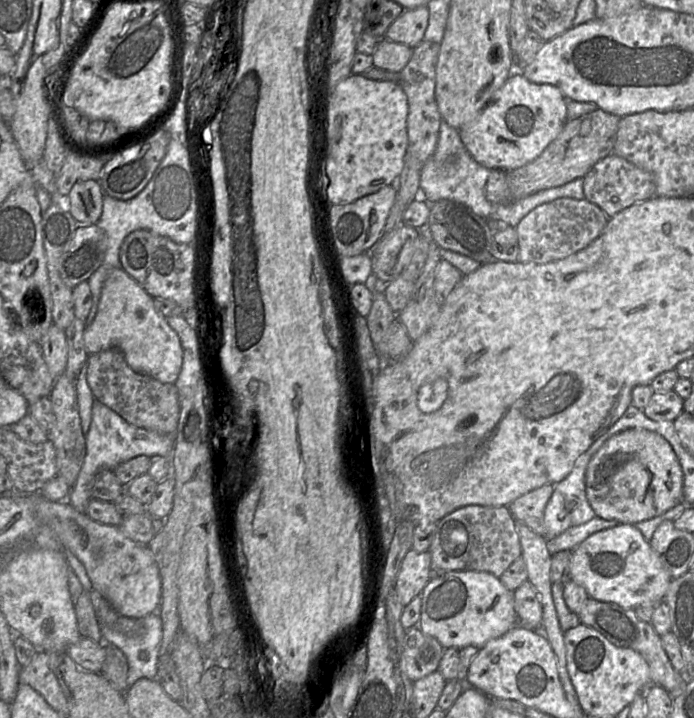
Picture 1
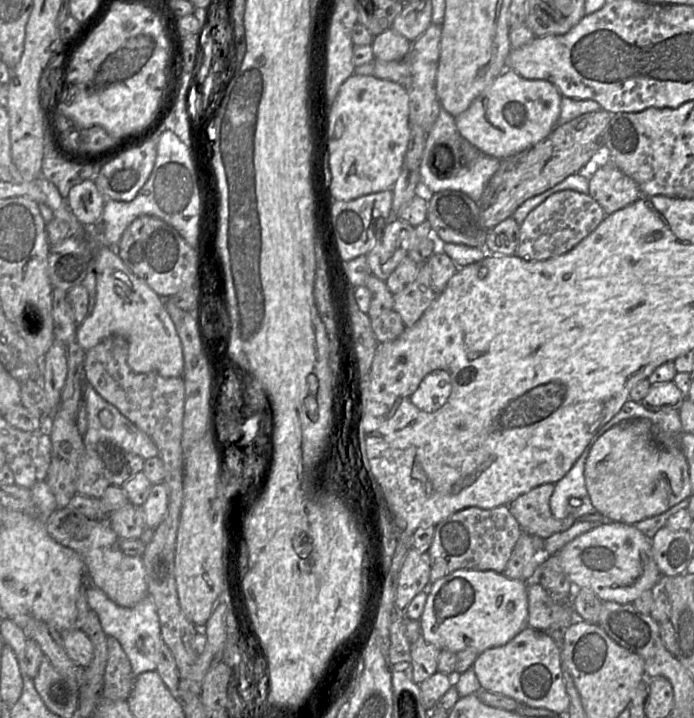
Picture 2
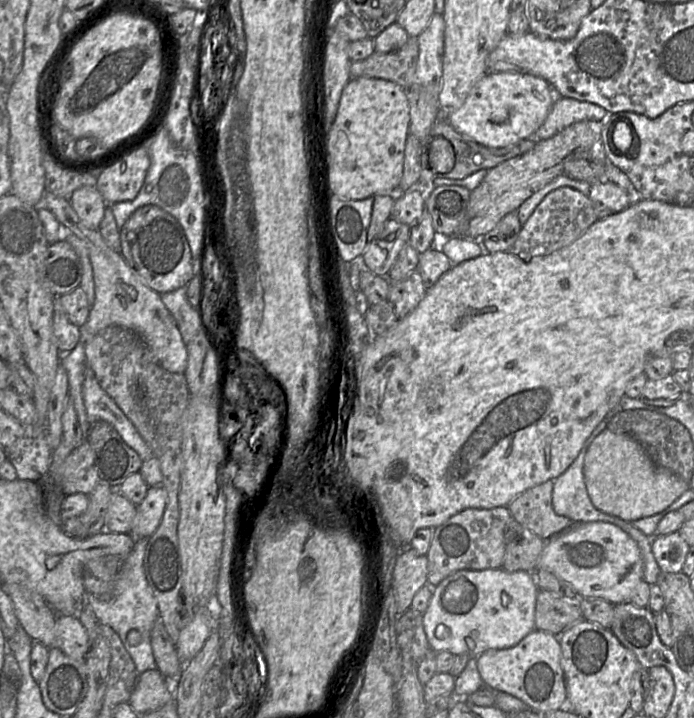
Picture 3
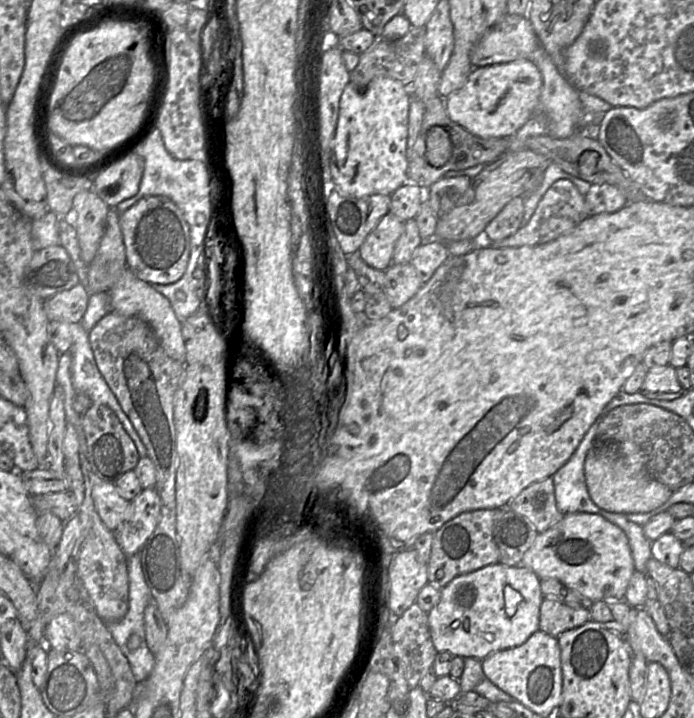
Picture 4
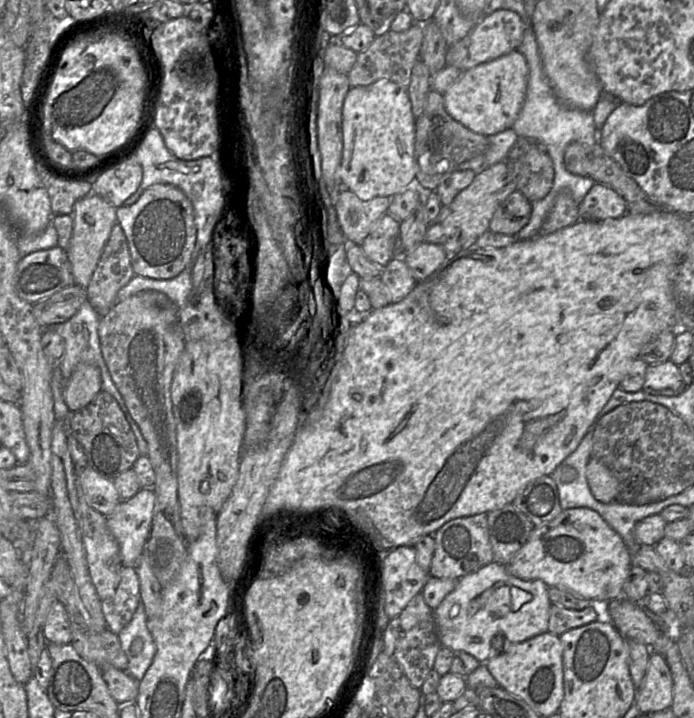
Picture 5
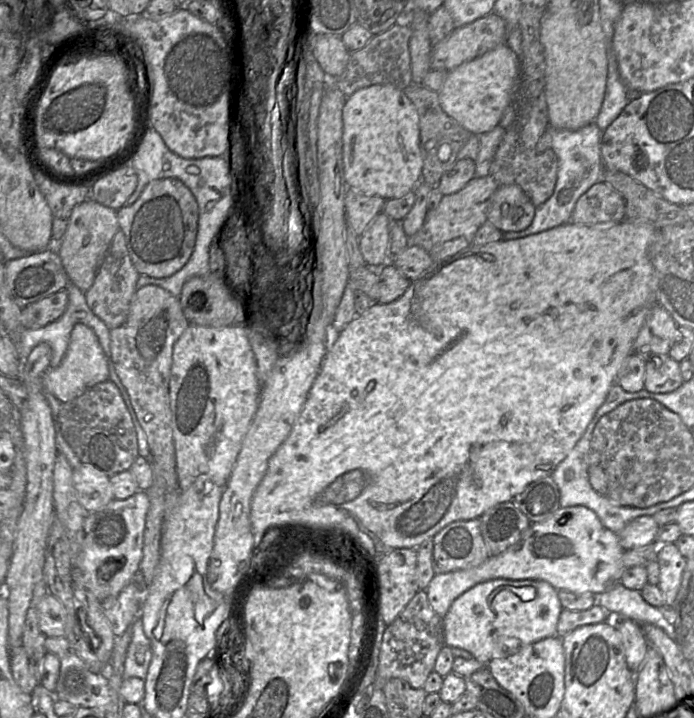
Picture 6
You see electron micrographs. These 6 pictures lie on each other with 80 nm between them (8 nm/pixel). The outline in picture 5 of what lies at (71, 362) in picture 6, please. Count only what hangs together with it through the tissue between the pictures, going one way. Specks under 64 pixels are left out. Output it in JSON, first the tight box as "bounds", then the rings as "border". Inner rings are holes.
{"bounds":[64,363,101,412],"border":[[[79,363],[68,378],[64,401],[71,412],[89,404],[101,390],[101,372],[94,363]]]}

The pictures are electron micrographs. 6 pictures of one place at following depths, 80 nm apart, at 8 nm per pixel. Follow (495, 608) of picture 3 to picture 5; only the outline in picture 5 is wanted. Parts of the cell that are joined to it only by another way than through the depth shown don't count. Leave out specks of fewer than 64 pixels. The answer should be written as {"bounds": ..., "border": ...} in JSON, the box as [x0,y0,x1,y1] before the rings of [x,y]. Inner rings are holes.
{"bounds":[433,562,552,663],"border":[[[491,562],[476,572],[461,577],[454,590],[433,610],[441,647],[447,647],[453,652],[464,651],[480,663],[485,663],[491,656],[495,636],[502,635],[511,643],[521,643],[547,632],[552,605],[548,588],[542,580],[522,580],[513,576],[505,565],[497,562]]]}

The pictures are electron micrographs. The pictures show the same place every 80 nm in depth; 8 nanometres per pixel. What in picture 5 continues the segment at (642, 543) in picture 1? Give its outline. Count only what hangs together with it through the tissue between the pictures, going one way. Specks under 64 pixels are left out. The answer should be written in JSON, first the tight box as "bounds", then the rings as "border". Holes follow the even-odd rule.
{"bounds":[506,508,632,602],"border":[[[571,508],[562,510],[562,512],[553,520],[542,526],[537,526],[531,532],[527,542],[518,551],[514,559],[506,566],[510,574],[522,580],[542,580],[548,587],[557,587],[566,590],[582,599],[590,602],[611,601],[623,595],[623,586],[632,568],[631,554],[625,545],[621,536],[594,510],[589,508]]]}

